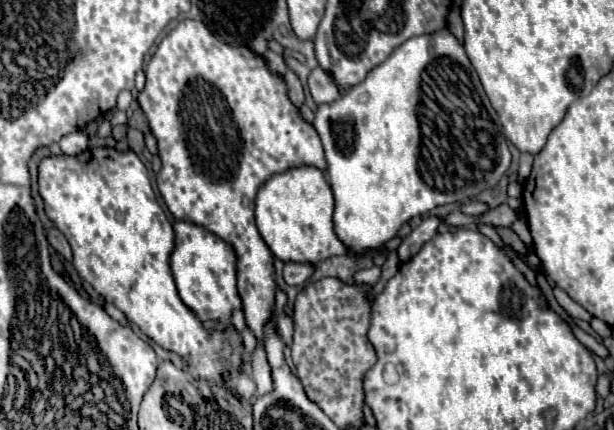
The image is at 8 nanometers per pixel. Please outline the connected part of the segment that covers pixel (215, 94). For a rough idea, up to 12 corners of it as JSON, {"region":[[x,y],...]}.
{"region":[[185,19],[137,101],[175,219],[233,247],[259,395],[269,177],[325,171],[321,139],[253,49]]}

